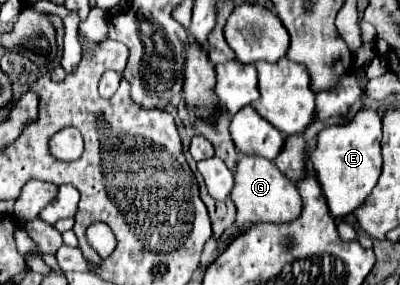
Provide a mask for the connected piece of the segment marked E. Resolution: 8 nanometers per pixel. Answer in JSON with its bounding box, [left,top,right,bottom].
[309,108,381,218]

